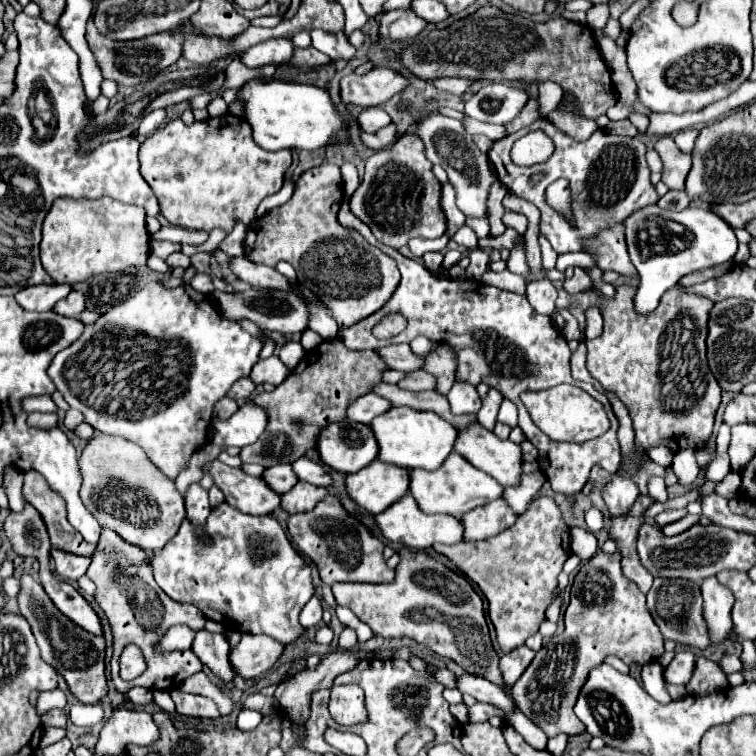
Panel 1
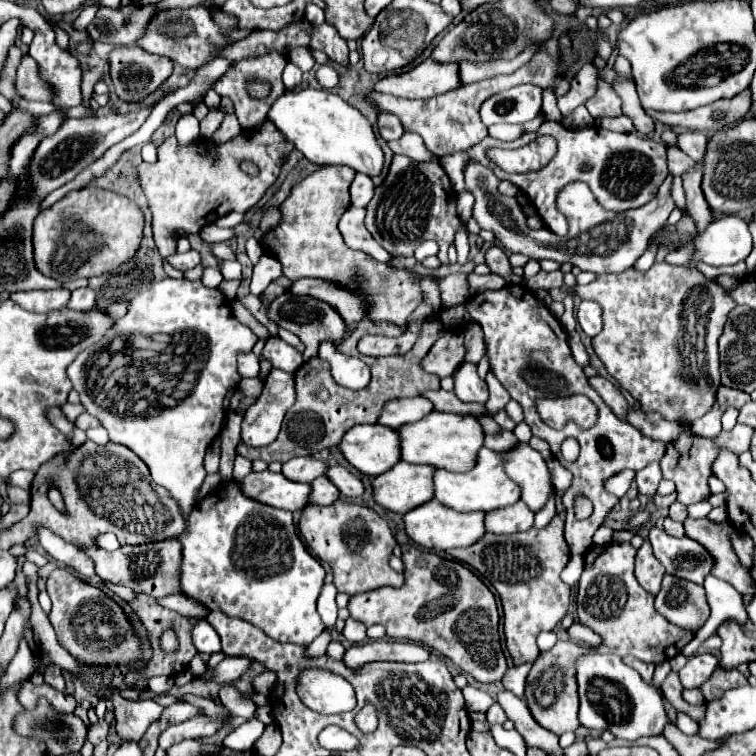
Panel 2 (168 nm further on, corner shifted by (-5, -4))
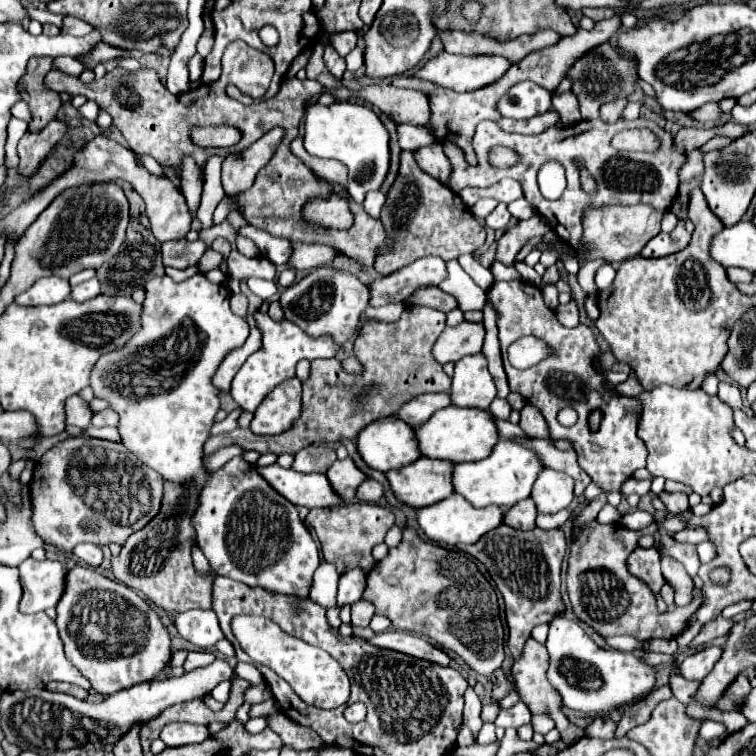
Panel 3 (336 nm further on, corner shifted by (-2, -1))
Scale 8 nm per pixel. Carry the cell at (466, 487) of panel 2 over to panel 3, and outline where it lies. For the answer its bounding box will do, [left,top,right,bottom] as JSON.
[452,439,544,509]

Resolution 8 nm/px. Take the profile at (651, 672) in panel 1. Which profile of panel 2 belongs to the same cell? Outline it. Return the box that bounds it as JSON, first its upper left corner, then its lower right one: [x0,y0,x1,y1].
[677,712,697,734]

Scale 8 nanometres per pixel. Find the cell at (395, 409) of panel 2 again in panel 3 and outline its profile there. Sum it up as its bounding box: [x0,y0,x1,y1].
[398,393,452,427]

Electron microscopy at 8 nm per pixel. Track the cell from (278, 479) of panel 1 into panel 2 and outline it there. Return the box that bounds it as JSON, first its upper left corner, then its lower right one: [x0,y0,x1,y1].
[283,456,327,484]

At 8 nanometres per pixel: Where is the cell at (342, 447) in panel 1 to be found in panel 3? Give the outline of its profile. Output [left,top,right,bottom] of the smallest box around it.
[358,415,422,473]

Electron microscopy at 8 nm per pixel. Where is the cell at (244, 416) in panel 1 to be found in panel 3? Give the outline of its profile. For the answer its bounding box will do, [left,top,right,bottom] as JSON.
[250,377,302,435]

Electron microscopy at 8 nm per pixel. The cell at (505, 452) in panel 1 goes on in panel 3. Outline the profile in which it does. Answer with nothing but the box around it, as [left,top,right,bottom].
[532,469,574,513]

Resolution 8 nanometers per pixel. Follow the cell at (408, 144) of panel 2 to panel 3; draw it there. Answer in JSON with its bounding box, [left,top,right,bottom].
[414,145,450,187]

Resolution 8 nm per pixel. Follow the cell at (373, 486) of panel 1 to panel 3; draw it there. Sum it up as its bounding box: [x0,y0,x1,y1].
[386,457,454,509]

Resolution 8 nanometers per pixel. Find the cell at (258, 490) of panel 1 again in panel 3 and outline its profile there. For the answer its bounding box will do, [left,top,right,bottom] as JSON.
[258,465,344,509]

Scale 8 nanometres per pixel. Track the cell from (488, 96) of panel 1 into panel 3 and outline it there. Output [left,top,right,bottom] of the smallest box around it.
[498,81,552,119]

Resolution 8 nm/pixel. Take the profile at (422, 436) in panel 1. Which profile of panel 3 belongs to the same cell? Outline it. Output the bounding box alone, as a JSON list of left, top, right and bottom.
[416,407,500,463]

